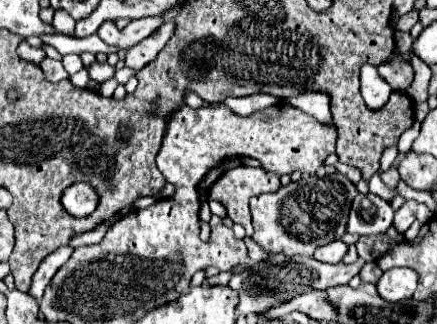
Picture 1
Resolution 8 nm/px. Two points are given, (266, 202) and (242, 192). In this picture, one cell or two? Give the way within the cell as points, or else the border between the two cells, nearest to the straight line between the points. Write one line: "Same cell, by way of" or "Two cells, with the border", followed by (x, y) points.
Two cells, with the border (252, 236), (254, 229), (252, 216), (250, 216), (250, 200), (254, 196), (261, 195), (261, 193), (277, 191), (281, 186)

